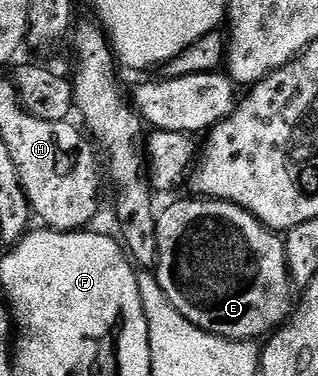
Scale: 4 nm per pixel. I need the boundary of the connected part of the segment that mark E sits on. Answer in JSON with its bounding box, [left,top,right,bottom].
[155,198,295,342]

